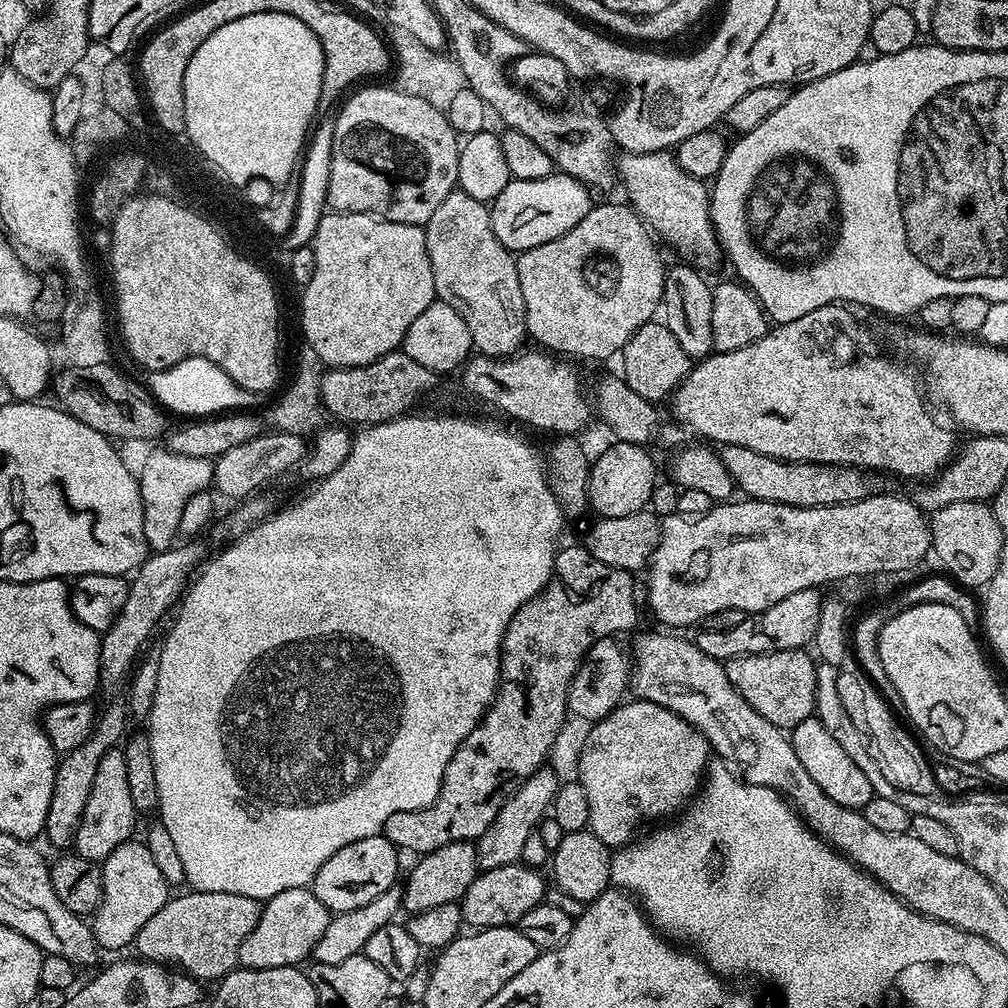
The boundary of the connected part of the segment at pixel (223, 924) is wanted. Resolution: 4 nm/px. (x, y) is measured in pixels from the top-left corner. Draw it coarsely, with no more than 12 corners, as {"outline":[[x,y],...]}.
{"outline":[[173,895],[135,955],[201,982],[237,967],[261,901]]}

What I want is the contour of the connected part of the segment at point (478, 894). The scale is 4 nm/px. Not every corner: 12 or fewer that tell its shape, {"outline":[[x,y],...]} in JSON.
{"outline":[[523,862],[481,871],[458,902],[472,930],[519,925],[545,903]]}

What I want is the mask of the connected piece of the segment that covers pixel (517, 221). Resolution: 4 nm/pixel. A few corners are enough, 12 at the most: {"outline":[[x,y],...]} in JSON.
{"outline":[[562,171],[508,181],[490,204],[498,242],[519,254],[569,232],[594,206]]}

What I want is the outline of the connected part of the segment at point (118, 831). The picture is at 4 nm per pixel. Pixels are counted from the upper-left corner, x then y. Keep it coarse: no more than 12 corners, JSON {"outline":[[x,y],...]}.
{"outline":[[120,748],[102,754],[74,839],[103,862],[138,813]]}

